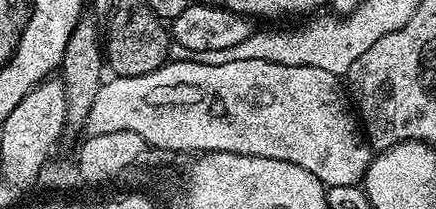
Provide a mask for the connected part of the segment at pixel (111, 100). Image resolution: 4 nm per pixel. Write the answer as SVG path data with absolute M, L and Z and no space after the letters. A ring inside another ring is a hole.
M170 60L167 61L165 66L156 68L156 72L148 72L148 76L111 77L109 80L103 81L102 87L96 92L96 100L88 112L84 130L87 135L124 130L136 132L136 136L140 136L147 147L173 152L180 152L180 150L194 150L193 152L223 150L233 154L251 154L252 156L264 156L274 160L288 160L292 164L300 164L300 168L312 172L312 176L316 176L327 188L359 185L366 177L366 170L370 167L372 157L372 147L366 141L363 131L360 129L359 119L352 113L351 103L344 93L344 86L339 75L324 72L324 68L285 66L284 64L272 64L268 60L232 60L228 64L200 64L199 62Z

